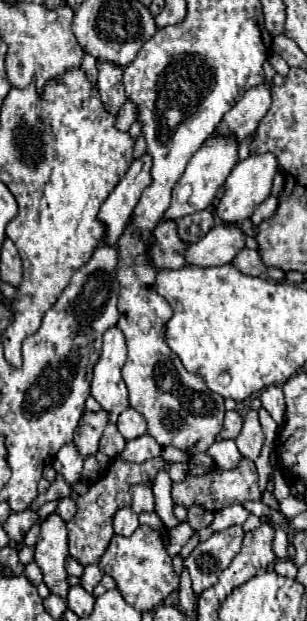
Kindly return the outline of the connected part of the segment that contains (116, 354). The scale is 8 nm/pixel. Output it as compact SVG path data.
M112 327L104 333L102 353L98 363L94 365L90 393L92 397L106 409L108 413L120 415L124 409L130 407L128 391L122 379L122 367L128 359L124 333L120 327Z

